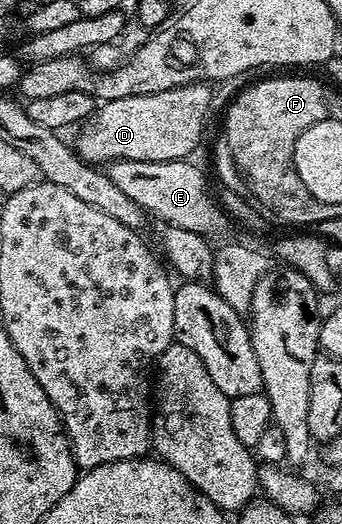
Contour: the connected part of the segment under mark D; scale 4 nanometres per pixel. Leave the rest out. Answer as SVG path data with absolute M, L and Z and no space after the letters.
M192 82L189 86L170 88L166 92L126 96L105 102L79 127L80 135L77 136L76 142L74 141L74 149L83 162L93 164L111 164L124 160L178 162L187 159L192 156L188 154L195 152L196 145L204 134L204 125L208 122L208 109L212 106L210 87L211 85L203 82Z

